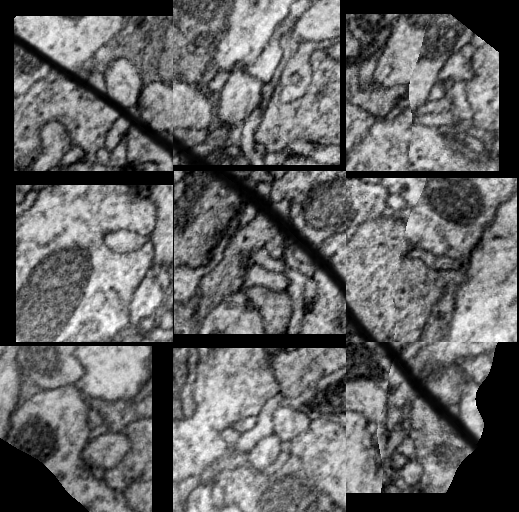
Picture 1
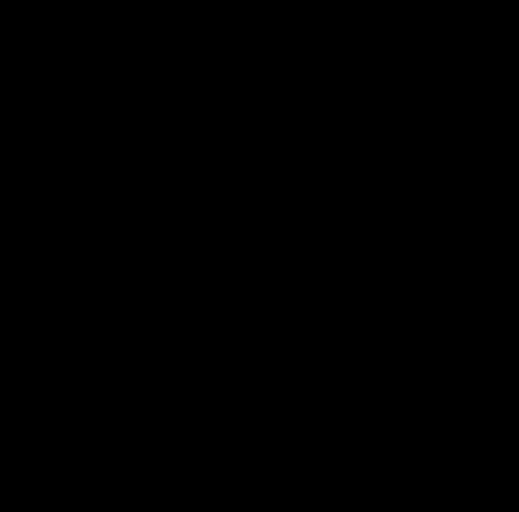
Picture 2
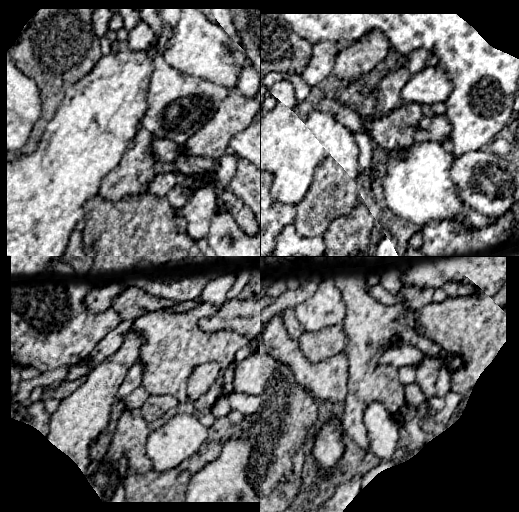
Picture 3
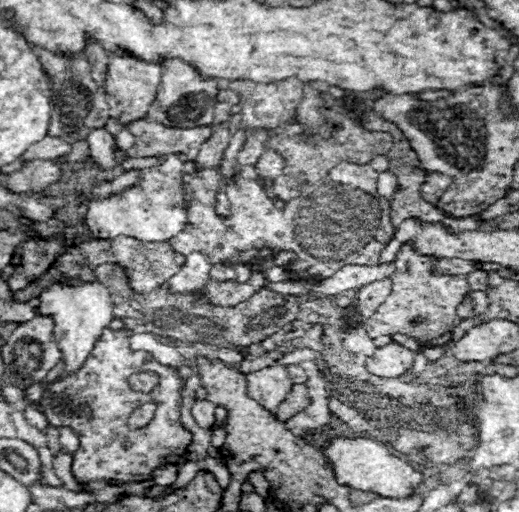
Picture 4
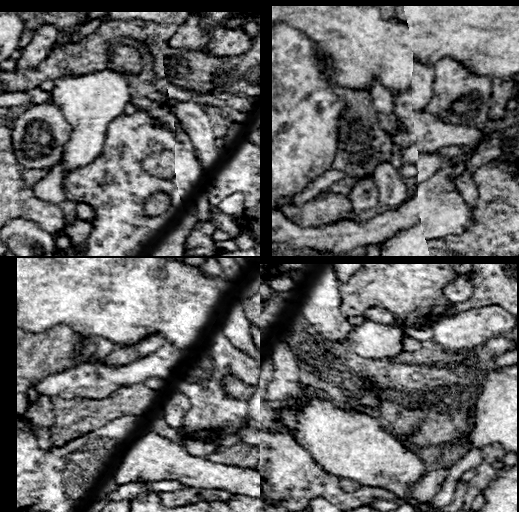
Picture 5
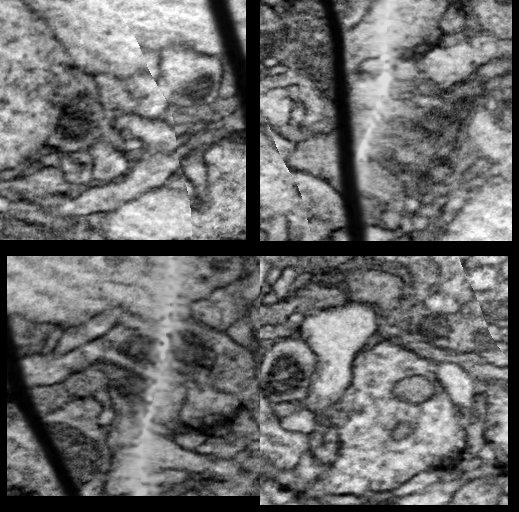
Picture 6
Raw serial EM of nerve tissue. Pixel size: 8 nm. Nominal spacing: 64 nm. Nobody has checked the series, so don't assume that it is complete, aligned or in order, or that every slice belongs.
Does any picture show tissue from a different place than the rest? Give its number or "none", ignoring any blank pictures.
none

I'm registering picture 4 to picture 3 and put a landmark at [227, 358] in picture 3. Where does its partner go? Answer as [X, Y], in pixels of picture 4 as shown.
[390, 327]

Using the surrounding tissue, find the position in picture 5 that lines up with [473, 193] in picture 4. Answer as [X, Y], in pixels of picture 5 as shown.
[210, 421]

